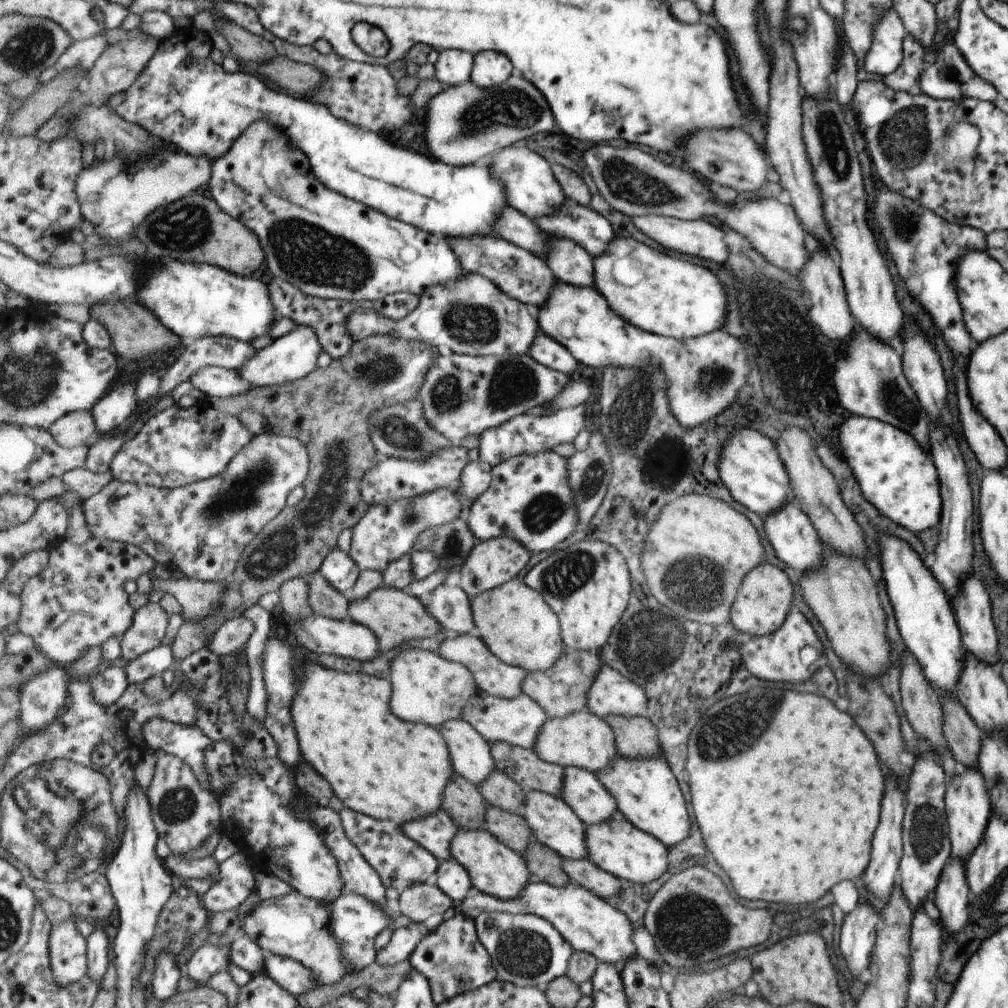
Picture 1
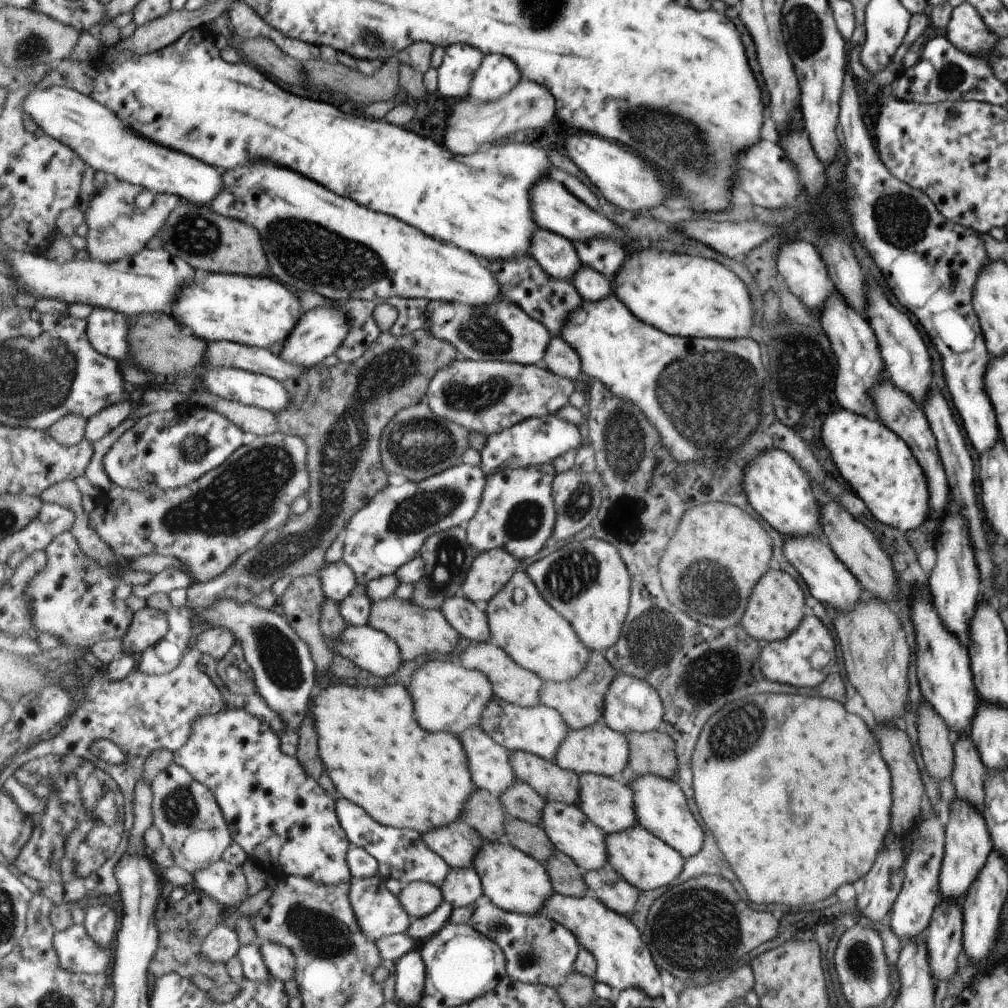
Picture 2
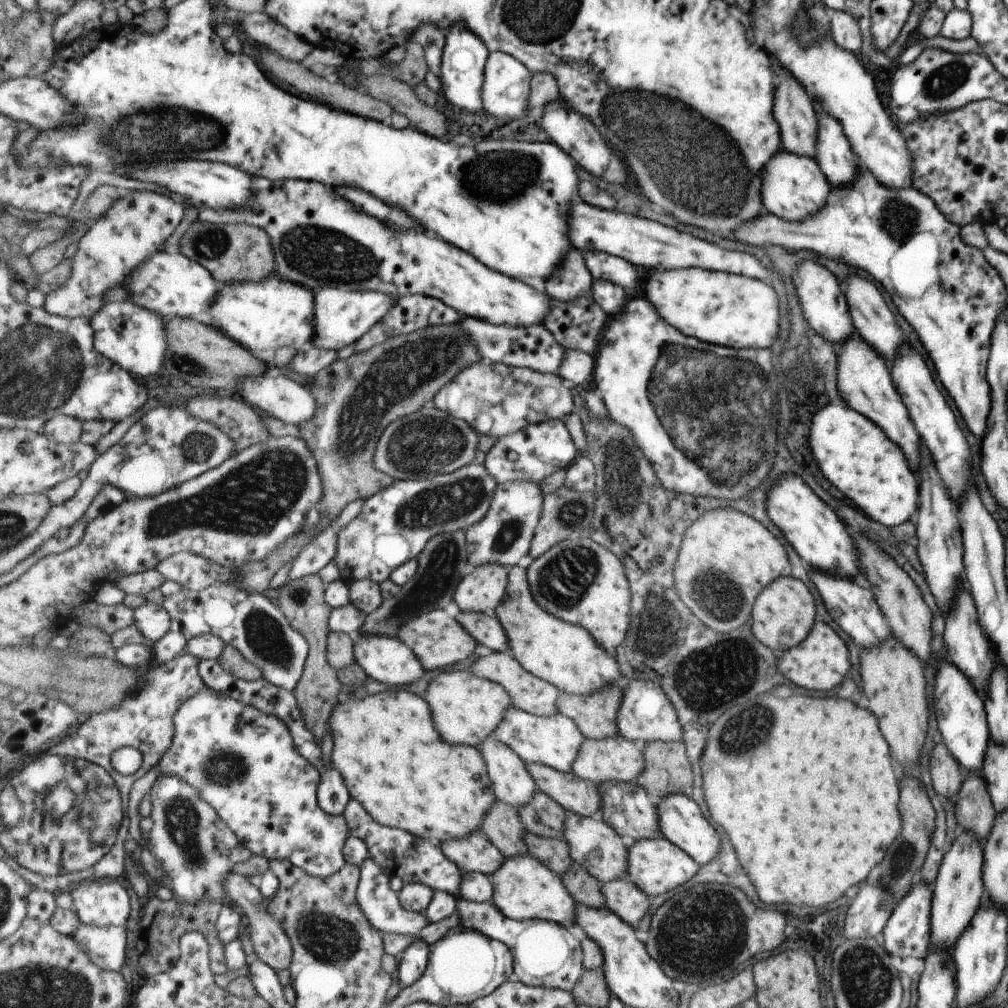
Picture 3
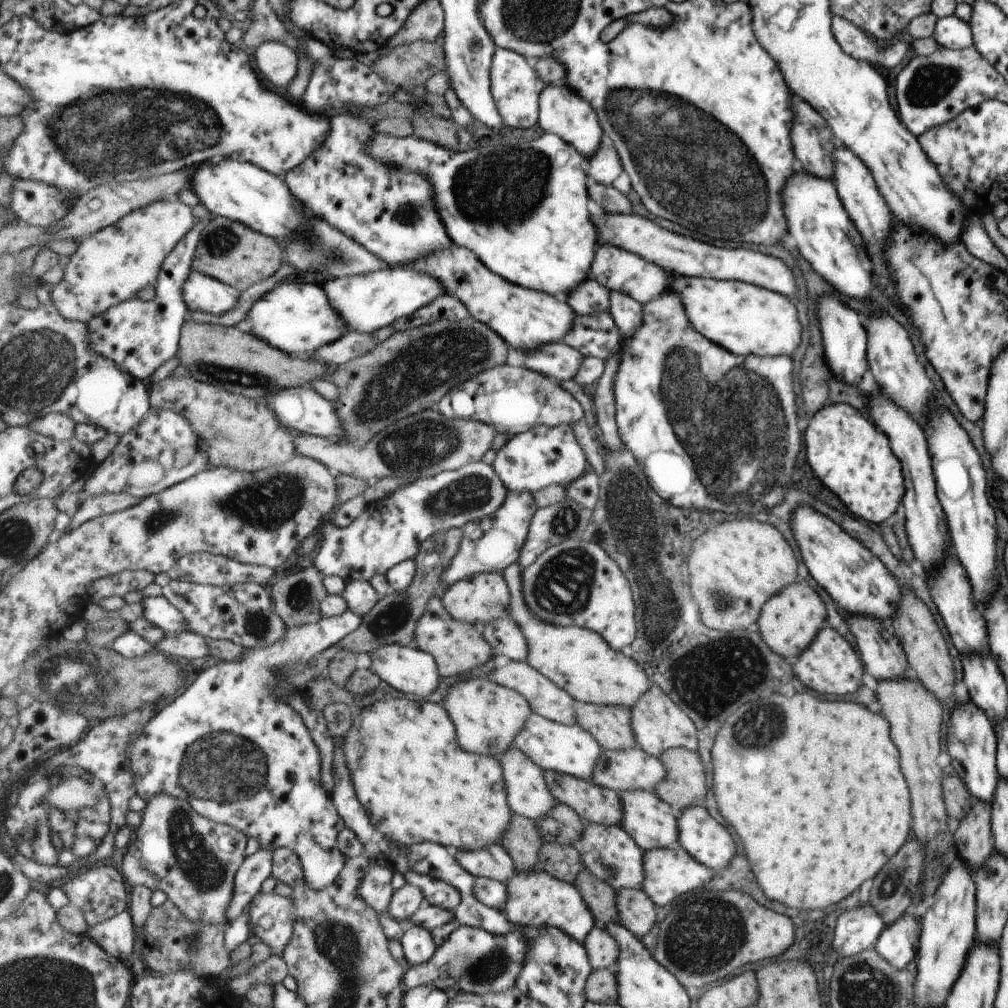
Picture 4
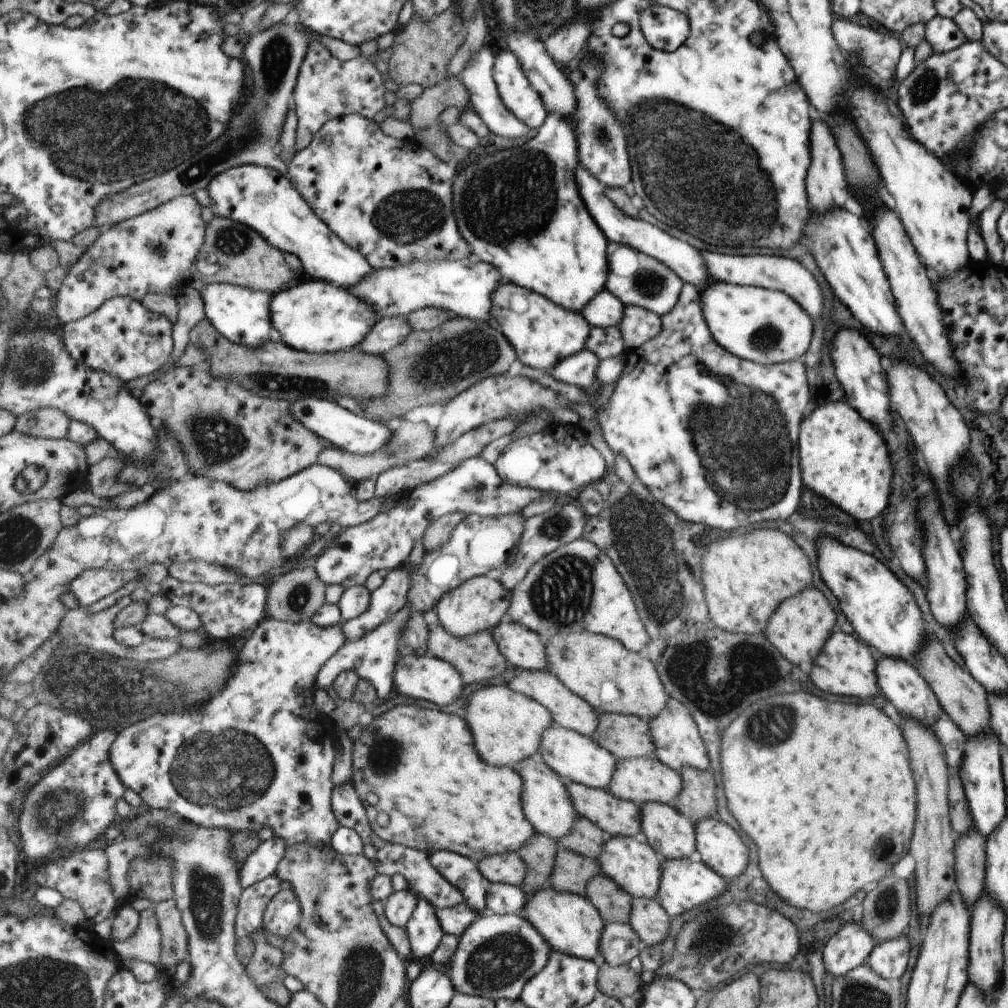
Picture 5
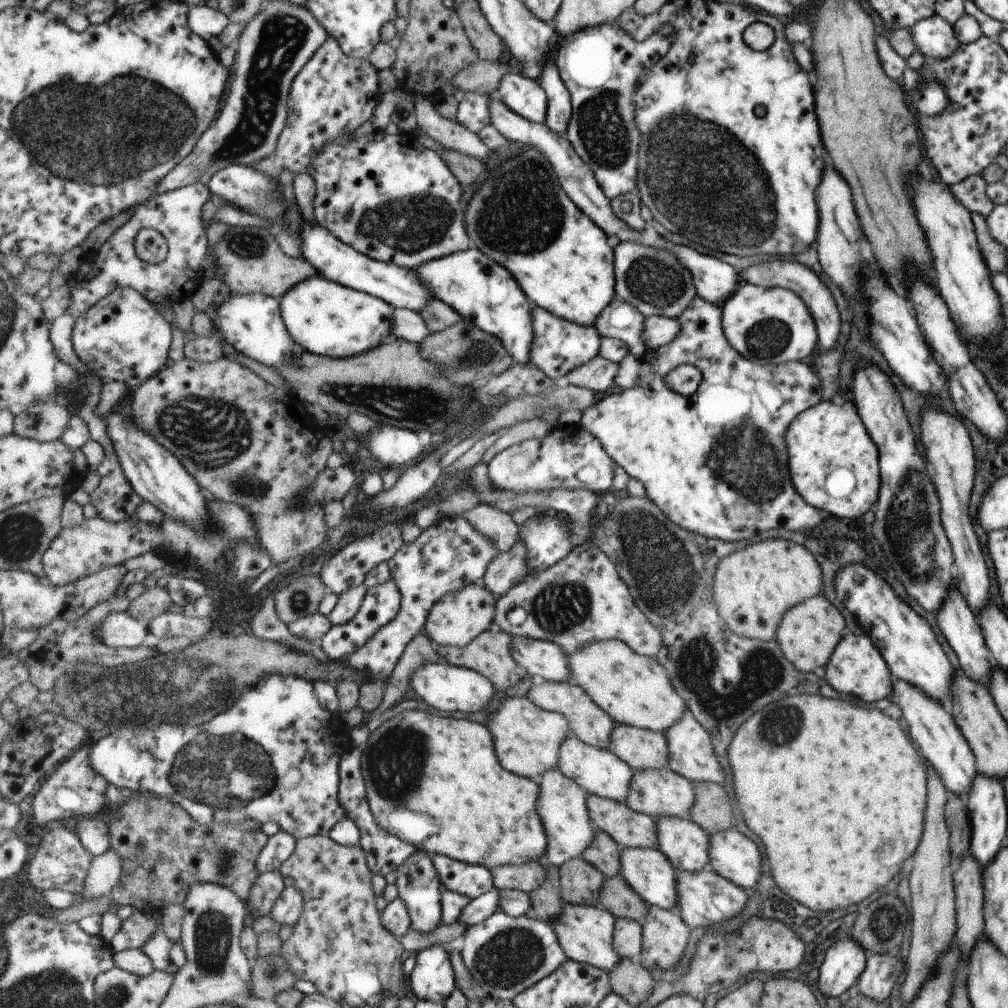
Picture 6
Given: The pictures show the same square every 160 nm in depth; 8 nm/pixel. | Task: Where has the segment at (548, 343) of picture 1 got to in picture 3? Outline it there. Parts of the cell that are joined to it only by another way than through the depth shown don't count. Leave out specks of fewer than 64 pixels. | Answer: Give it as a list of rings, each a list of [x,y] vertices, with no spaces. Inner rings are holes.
[[[567,349],[565,360],[559,368],[559,376],[570,385],[582,385],[587,378],[595,376],[595,362],[594,356],[583,352],[583,350]]]

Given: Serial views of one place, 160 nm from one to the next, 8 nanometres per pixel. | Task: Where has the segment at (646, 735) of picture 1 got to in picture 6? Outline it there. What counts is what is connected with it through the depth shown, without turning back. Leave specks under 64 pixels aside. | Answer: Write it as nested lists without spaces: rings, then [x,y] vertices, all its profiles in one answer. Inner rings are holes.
[[[698,782],[695,785],[695,806],[688,818],[711,837],[713,833],[729,830],[731,826],[731,804],[725,790],[715,783]]]

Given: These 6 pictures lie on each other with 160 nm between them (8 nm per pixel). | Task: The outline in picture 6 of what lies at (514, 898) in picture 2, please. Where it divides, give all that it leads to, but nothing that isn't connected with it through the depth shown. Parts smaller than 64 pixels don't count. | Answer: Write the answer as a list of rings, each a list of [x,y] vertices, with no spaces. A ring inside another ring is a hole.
[[[566,903],[549,924],[555,929],[564,953],[569,959],[592,964],[610,972],[623,960],[614,948],[616,919],[612,912],[595,905]]]

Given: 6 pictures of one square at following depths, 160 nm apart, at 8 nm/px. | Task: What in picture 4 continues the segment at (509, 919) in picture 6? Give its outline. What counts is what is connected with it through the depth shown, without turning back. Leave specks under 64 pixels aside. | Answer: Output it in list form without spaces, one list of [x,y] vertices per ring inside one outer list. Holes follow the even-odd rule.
[[[460,926],[437,949],[433,958],[424,965],[407,968],[403,982],[409,990],[423,985],[431,985],[445,991],[450,999],[456,999],[463,994],[484,995],[487,993],[503,992],[515,987],[518,976],[524,967],[528,954],[528,941],[522,928],[516,929],[506,935],[496,935],[479,927]]]

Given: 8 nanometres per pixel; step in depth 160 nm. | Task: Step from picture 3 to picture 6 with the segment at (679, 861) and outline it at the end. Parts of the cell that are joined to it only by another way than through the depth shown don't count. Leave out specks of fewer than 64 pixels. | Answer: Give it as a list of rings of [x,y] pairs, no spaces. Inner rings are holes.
[[[709,866],[693,872],[679,871],[676,875],[676,894],[677,906],[674,911],[679,913],[680,919],[685,921],[690,929],[701,926],[703,930],[707,930],[712,923],[717,924],[733,915],[738,915],[748,902],[744,889],[719,876]]]

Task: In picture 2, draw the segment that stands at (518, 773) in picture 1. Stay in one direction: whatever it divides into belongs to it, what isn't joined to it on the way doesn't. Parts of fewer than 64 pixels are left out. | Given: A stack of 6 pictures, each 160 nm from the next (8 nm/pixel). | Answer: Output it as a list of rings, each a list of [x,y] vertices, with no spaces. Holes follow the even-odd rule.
[[[511,751],[511,764],[517,779],[533,786],[551,802],[577,805],[581,796],[581,776],[547,760],[523,751]]]

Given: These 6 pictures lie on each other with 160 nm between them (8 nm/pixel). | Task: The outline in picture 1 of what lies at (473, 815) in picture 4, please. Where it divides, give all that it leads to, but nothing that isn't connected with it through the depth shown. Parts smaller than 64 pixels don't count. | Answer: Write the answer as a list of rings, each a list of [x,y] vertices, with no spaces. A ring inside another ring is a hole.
[[[315,662],[305,666],[300,674],[299,692],[293,700],[293,720],[307,762],[327,778],[342,803],[357,813],[402,824],[441,809],[446,788],[456,772],[447,741],[440,730],[423,723],[409,724],[399,720],[389,708],[393,689],[392,682],[385,675],[369,676],[361,671],[337,672],[323,667]]]

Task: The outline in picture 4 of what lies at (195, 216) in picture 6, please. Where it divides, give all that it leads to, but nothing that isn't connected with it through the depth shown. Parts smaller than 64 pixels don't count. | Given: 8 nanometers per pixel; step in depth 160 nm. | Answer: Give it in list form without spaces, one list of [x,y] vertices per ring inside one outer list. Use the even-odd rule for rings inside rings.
[[[178,199],[175,202],[171,202],[171,200],[155,201],[148,207],[130,212],[115,224],[80,240],[76,251],[70,257],[70,262],[63,270],[63,279],[49,288],[51,302],[66,319],[87,323],[96,316],[107,312],[112,306],[135,298],[143,288],[156,286],[161,267],[164,266],[164,260],[172,254],[173,249],[197,222],[193,216],[193,210]]]

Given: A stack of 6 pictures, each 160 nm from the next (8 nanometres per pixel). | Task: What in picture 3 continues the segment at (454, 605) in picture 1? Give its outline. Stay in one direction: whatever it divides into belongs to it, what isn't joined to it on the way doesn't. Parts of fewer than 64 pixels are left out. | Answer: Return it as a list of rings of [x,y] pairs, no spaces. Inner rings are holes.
[[[461,611],[456,618],[477,643],[495,652],[510,652],[511,642],[505,626],[494,613]]]

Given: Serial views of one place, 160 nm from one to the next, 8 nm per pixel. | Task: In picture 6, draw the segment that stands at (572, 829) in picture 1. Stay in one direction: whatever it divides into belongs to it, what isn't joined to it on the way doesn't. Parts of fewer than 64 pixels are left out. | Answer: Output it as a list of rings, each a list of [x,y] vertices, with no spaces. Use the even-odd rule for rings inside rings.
[[[653,847],[626,848],[621,853],[621,870],[623,878],[636,890],[648,905],[674,910],[677,906],[675,866],[659,849]]]

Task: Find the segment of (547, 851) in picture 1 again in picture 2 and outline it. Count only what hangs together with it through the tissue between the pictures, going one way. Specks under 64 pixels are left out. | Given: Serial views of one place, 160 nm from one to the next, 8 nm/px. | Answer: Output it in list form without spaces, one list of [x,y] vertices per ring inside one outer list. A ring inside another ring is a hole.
[[[557,851],[553,856],[547,865],[547,872],[553,878],[553,888],[557,893],[577,898],[584,898],[591,893],[585,882],[585,872],[562,851]]]

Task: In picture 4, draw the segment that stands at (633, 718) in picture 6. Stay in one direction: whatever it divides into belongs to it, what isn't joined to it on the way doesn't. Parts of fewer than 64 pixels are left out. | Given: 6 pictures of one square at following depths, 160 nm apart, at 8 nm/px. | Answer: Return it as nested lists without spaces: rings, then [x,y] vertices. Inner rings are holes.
[[[519,562],[508,566],[503,574],[512,592],[510,616],[519,623],[529,645],[528,663],[560,685],[577,701],[633,708],[641,695],[652,686],[642,666],[627,651],[618,651],[596,630],[582,626],[559,626],[541,620],[528,605],[524,595],[524,570]]]

